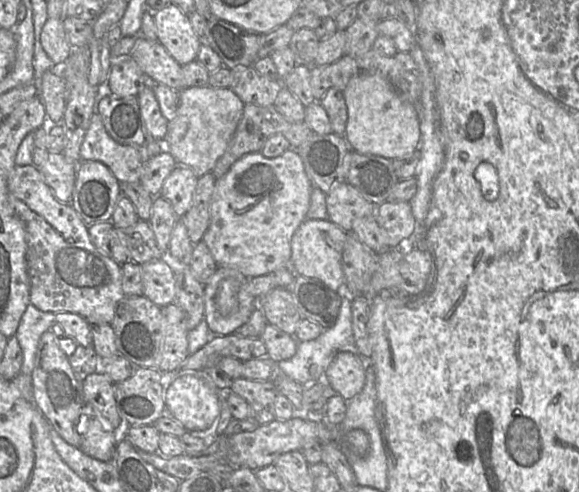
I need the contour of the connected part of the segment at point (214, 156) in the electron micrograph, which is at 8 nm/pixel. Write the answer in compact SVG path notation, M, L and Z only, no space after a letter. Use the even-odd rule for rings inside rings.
M207 85L182 89L176 116L168 122L165 149L179 165L191 168L198 177L211 173L229 145L244 106L230 88L212 88Z

